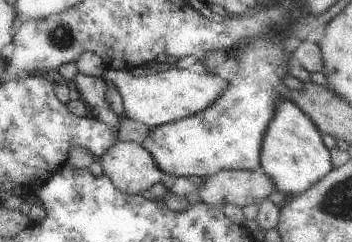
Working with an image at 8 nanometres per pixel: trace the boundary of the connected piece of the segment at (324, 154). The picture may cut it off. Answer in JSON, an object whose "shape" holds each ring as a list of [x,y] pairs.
{"shape":[[[282,96],[263,134],[259,155],[260,168],[273,180],[276,190],[293,198],[308,190],[334,167],[330,149],[323,144],[316,125],[289,98]]]}

